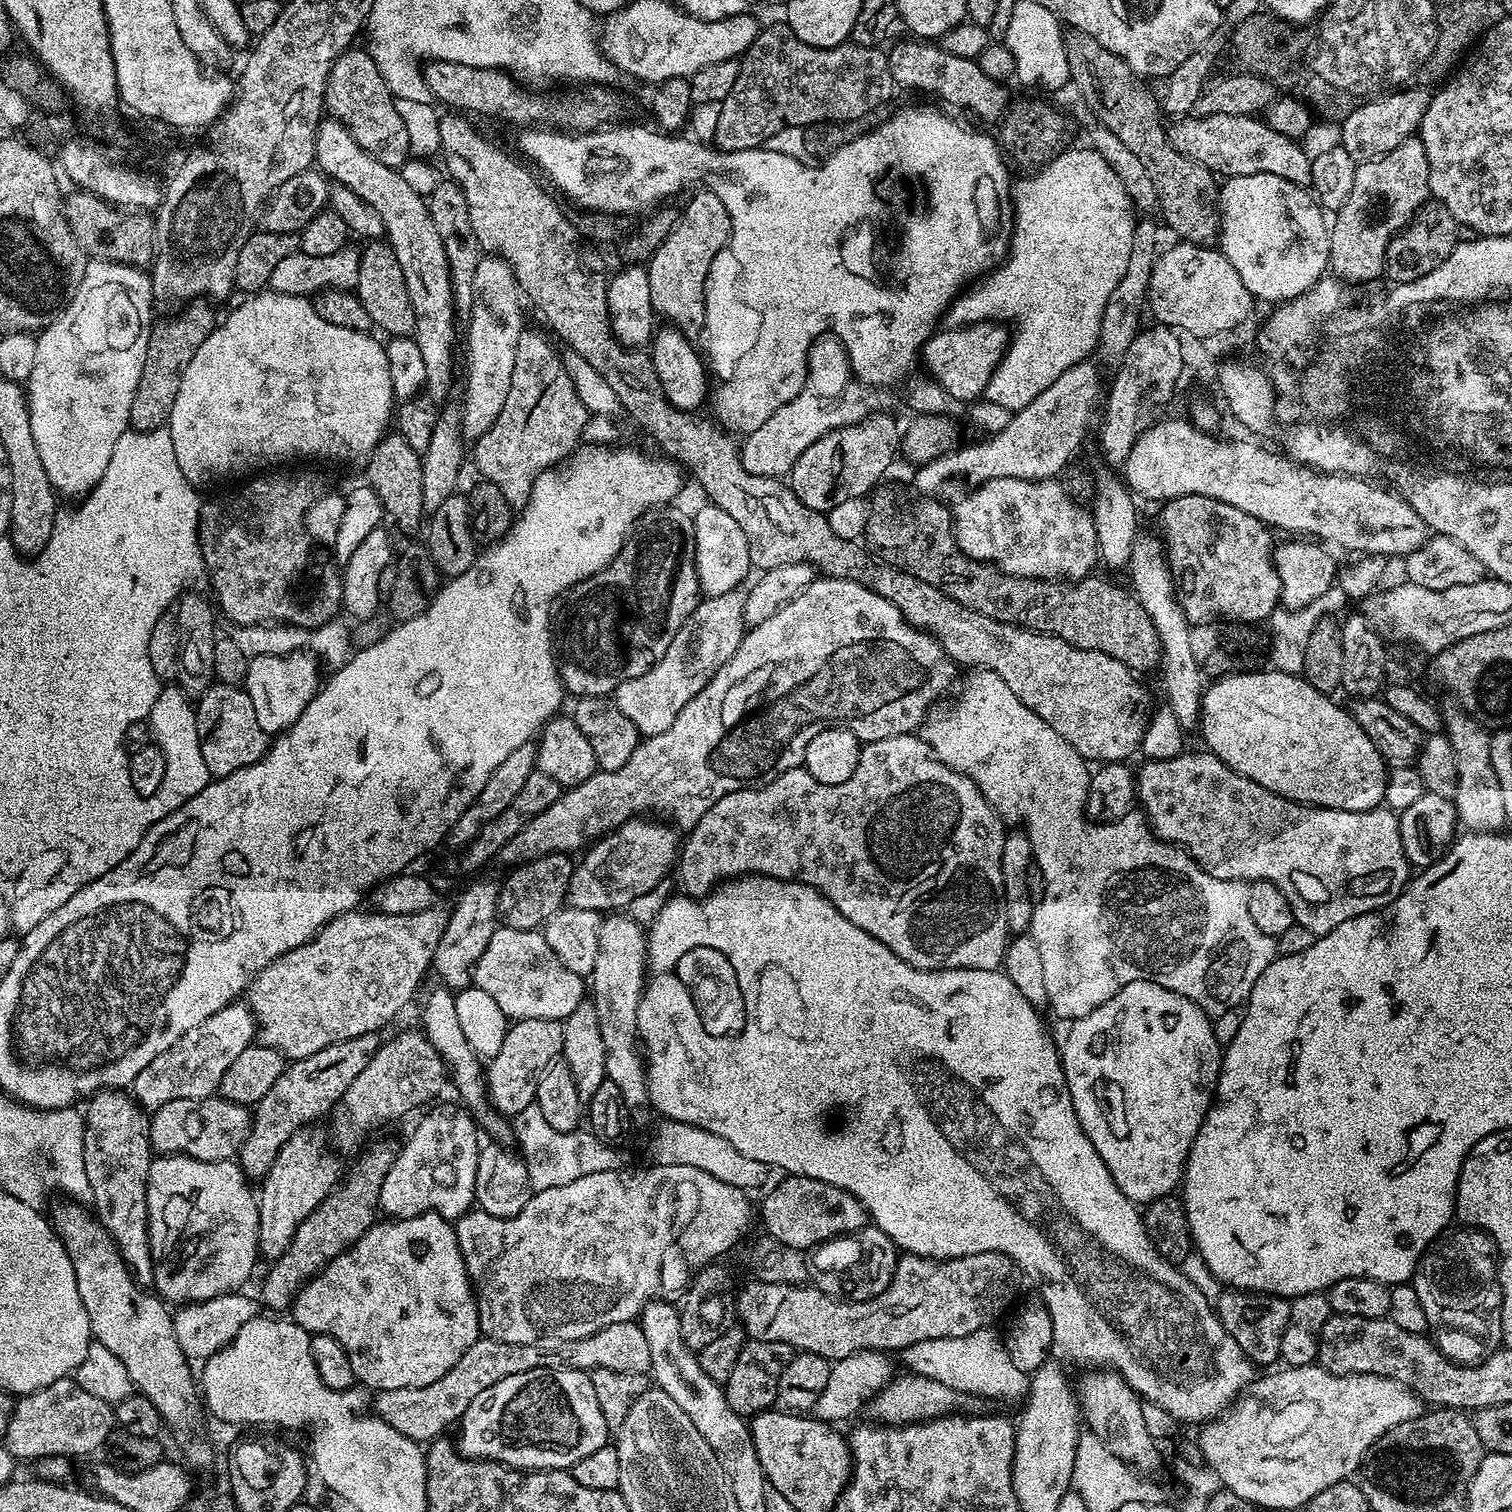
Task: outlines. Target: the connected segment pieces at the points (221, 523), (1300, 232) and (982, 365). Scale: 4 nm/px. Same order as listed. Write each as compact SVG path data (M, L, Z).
M300 472L297 476L268 476L265 480L256 480L253 484L248 484L245 486L241 492L232 492L229 496L216 496L213 500L205 499L200 506L200 549L202 550L202 558L204 559L204 571L206 573L207 583L212 583L212 592L211 595L214 597L216 595L215 603L218 605L220 603L219 611L222 613L224 611L224 616L228 620L233 620L231 623L233 625L239 626L241 624L267 624L267 625L276 625L276 626L291 626L293 629L296 628L316 628L315 630L323 629L325 626L333 623L337 619L336 611L339 613L341 611L342 605L344 603L344 582L342 579L341 569L338 567L335 559L330 555L329 549L327 547L321 546L316 543L315 540L312 539L311 534L306 530L306 526L304 525L304 519L306 518L306 514L310 510L310 506L314 506L314 502L321 496L321 494L325 491L326 485L323 484L322 481L319 480L318 477L315 476L312 472Z
M1246 174L1245 176L1229 176L1227 179L1223 181L1219 185L1220 189L1220 230L1218 233L1218 248L1219 251L1224 253L1225 258L1230 262L1230 266L1234 266L1234 270L1238 270L1238 278L1242 278L1242 286L1246 286L1246 290L1250 290L1250 294L1257 301L1260 300L1269 300L1269 305L1275 306L1285 300L1292 300L1295 296L1303 296L1305 292L1309 292L1319 280L1325 279L1326 273L1324 272L1328 268L1328 264L1330 265L1330 261L1332 260L1332 255L1330 254L1330 242L1328 241L1330 232L1326 227L1326 220L1324 224L1325 213L1322 211L1322 208L1319 203L1314 199L1313 193L1309 191L1307 187L1301 186L1299 184L1294 183L1293 180L1287 180L1286 178L1278 178L1278 174Z
M996 322L983 324L966 324L963 328L947 327L946 332L937 330L932 338L924 343L922 349L923 367L928 367L931 379L946 390L965 402L983 397L984 387L990 382L994 370L1000 365L1006 347L1006 334L1000 330Z

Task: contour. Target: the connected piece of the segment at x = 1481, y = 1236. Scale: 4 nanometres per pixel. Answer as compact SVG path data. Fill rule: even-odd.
M1460 1230L1464 1232L1445 1231L1436 1237L1435 1242L1428 1247L1424 1257L1420 1260L1410 1283L1413 1288L1418 1290L1418 1299L1421 1300L1422 1306L1426 1309L1426 1318L1428 1319L1428 1332L1440 1352L1450 1360L1455 1360L1457 1364L1479 1364L1490 1354L1494 1354L1502 1344L1502 1290L1500 1289L1500 1278L1498 1275L1498 1260L1494 1255L1494 1245L1492 1237L1479 1230ZM1424 1268L1432 1268L1432 1276Z

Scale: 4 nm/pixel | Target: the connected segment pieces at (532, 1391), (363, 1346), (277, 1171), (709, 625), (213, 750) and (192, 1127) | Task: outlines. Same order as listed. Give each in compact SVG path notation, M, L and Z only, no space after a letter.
M535 1368L526 1374L510 1374L502 1382L482 1390L462 1414L458 1422L458 1451L469 1460L493 1460L522 1472L571 1469L572 1465L594 1450L607 1445L610 1431L587 1371L578 1368Z
M427 1212L414 1218L405 1220L385 1219L383 1222L373 1224L353 1248L347 1248L338 1258L331 1260L327 1266L320 1271L317 1276L312 1277L307 1284L301 1288L300 1293L292 1302L290 1309L291 1319L298 1325L305 1328L309 1334L317 1336L329 1336L334 1338L346 1350L350 1358L350 1366L354 1366L354 1374L357 1381L365 1389L375 1390L376 1392L385 1392L386 1390L402 1390L403 1388L413 1388L414 1386L430 1386L430 1382L438 1382L470 1346L474 1346L476 1340L481 1339L480 1319L476 1309L476 1297L472 1283L468 1280L468 1271L462 1258L462 1250L458 1250L458 1238L453 1221L444 1220L437 1212Z
M312 1126L299 1128L275 1152L271 1157L272 1165L264 1176L264 1185L258 1188L258 1252L263 1259L265 1256L265 1261L277 1260L282 1255L286 1246L290 1246L300 1223L330 1195L342 1179L340 1164L326 1143L325 1133L323 1136L314 1129Z
M735 590L701 599L694 614L686 618L682 630L674 634L674 642L666 646L666 654L661 660L646 670L646 674L618 685L614 693L618 710L630 718L641 737L662 734L662 730L678 718L682 706L693 700L712 681L714 674L730 662L744 640L745 631L743 591Z
M212 682L201 694L200 701L195 701L194 707L198 742L202 746L202 762L206 762L209 777L234 774L234 770L242 770L258 762L268 752L270 734L258 726L250 694L243 687Z
M219 1095L208 1096L204 1100L195 1100L194 1098L178 1098L177 1100L171 1100L166 1102L166 1106L155 1109L151 1113L149 1122L148 1122L148 1141L152 1144L153 1153L159 1154L161 1156L189 1156L195 1160L201 1160L202 1162L222 1162L223 1160L230 1160L241 1155L240 1147L242 1142L246 1142L246 1138L250 1134L252 1129L252 1113L249 1111L245 1105L235 1104L229 1100L220 1099Z

